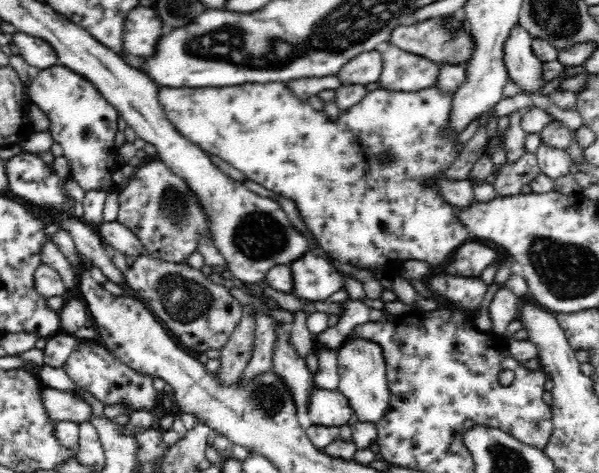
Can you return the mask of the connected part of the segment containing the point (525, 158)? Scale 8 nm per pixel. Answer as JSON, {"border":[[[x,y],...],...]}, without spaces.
{"border":[[[524,151],[517,163],[506,163],[496,176],[494,187],[499,196],[512,196],[521,192],[523,185],[534,181],[541,173],[537,156]]]}

